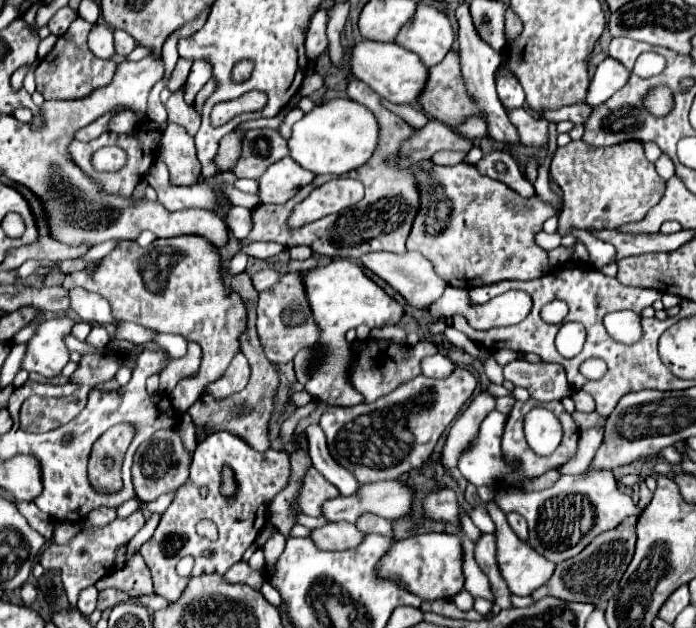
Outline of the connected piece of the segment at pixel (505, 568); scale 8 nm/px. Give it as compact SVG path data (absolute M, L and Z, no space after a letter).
M490 501L486 505L492 521L496 523L496 545L498 545L498 567L502 571L502 577L506 579L510 591L514 595L532 595L532 591L536 591L538 587L542 587L544 583L548 583L548 579L552 577L552 571L554 571L554 563L544 559L544 555L532 551L532 547L526 543L526 541L520 541L518 535L514 535L514 531L508 527L506 523L506 515L494 505L494 501Z

